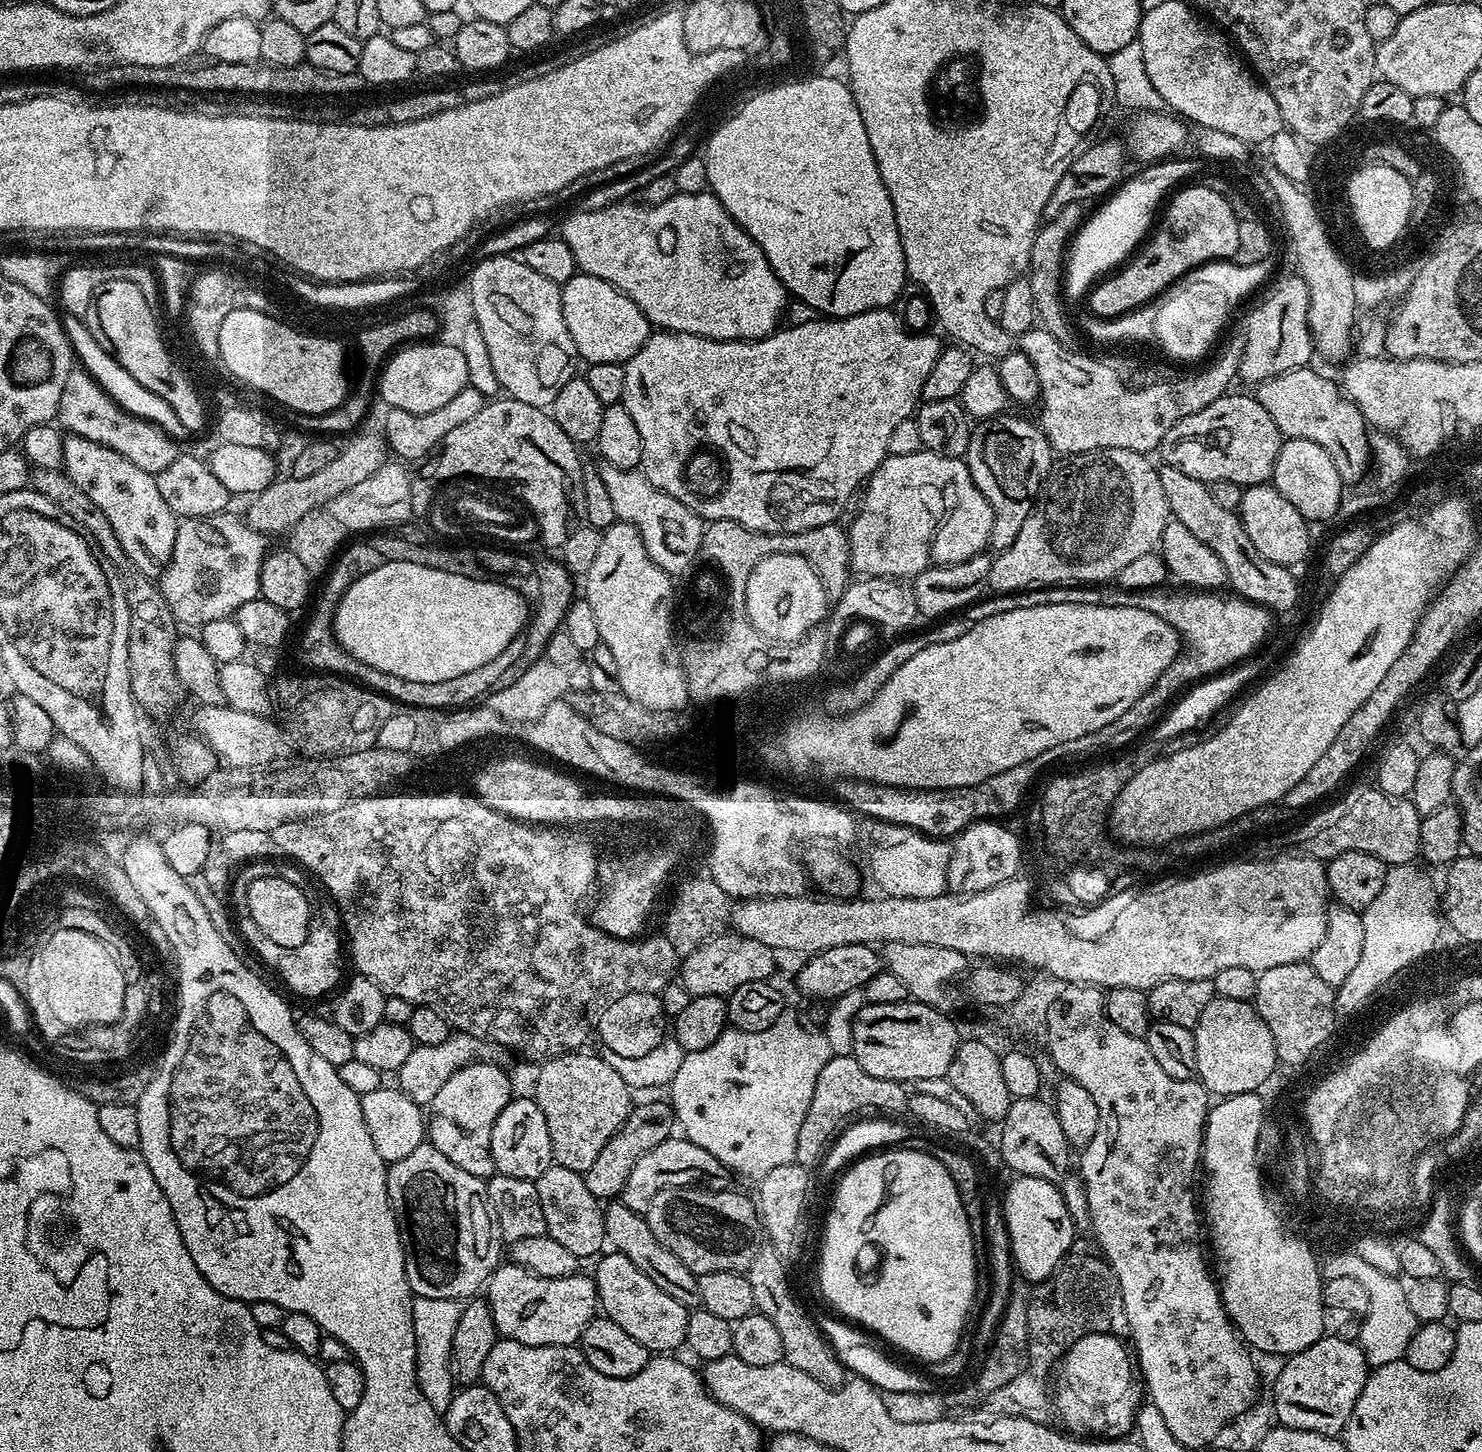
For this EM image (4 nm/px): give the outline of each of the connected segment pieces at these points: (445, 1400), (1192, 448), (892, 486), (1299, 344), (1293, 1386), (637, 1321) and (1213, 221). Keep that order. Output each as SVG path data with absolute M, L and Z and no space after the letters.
M415 1297L412 1302L412 1325L418 1337L418 1371L416 1383L421 1394L438 1410L450 1406L454 1395L454 1365L452 1363L452 1343L454 1330L458 1330L461 1305L450 1298Z
M1226 394L1210 402L1206 410L1198 410L1198 414L1182 418L1170 426L1170 430L1166 430L1158 456L1164 459L1167 467L1182 470L1182 474L1209 486L1220 480L1241 486L1271 481L1274 462L1282 443L1278 426L1274 426L1274 418L1266 414L1255 395L1232 395Z
M927 450L905 456L888 455L883 460L876 473L868 477L863 485L862 495L859 497L860 513L853 518L852 525L848 528L848 562L857 577L903 581L905 578L914 578L933 566L969 560L972 556L981 555L989 547L994 510L990 502L986 502L978 486L974 486L972 469L964 463L963 459L955 460Z
M1297 274L1284 280L1252 313L1244 324L1244 353L1240 359L1239 379L1251 386L1305 367L1314 356L1312 335L1308 329L1308 287Z
M1325 1334L1318 1342L1311 1344L1306 1350L1295 1352L1283 1361L1284 1369L1276 1376L1276 1389L1272 1392L1272 1404L1276 1407L1276 1416L1285 1428L1310 1430L1323 1436L1336 1436L1348 1427L1348 1419L1354 1410L1354 1402L1358 1402L1358 1394L1362 1394L1362 1386L1366 1386L1370 1365L1364 1356L1364 1349L1355 1339L1344 1339L1338 1335Z
M605 1251L596 1262L596 1298L603 1315L622 1326L622 1330L626 1330L630 1338L642 1342L649 1354L675 1353L675 1348L679 1344L681 1347L686 1341L689 1305L678 1302L678 1298L670 1298L670 1294L666 1294L662 1286L654 1286L654 1282L650 1282L650 1278L642 1274L642 1270L638 1270L638 1266L634 1266L634 1262L630 1262L630 1258L620 1252Z
M1207 183L1183 188L1167 201L1154 231L1143 241L1139 251L1123 266L1105 275L1091 289L1087 297L1088 304L1092 307L1089 308L1091 315L1101 318L1127 316L1129 312L1155 300L1171 284L1194 269L1235 257L1241 217L1231 201L1222 194L1215 193Z

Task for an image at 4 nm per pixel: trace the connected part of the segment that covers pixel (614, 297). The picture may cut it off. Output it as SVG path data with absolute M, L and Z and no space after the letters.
M577 274L563 284L560 297L562 318L566 318L566 330L570 330L576 355L581 361L624 364L648 341L650 325L642 310L625 292L610 286L610 282L597 276Z

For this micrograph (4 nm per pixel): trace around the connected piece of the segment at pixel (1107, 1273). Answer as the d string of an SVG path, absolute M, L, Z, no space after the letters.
M1069 1251L1068 1255L1046 1277L1035 1285L1034 1294L1028 1298L1028 1339L1030 1341L1030 1354L1036 1360L1052 1360L1063 1356L1066 1349L1074 1341L1083 1336L1090 1336L1095 1332L1111 1333L1112 1304L1114 1308L1114 1277L1107 1260L1103 1255L1092 1252Z

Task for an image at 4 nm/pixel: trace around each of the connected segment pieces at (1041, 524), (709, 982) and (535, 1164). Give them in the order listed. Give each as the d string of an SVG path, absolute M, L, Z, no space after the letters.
M1100 448L1096 452L1080 452L1077 456L1068 456L1065 459L1065 464L1060 469L1057 467L1043 481L1042 502L1037 503L1033 507L1032 513L1026 518L1026 522L1022 522L1022 530L1018 532L1018 538L1014 540L1009 548L1003 549L993 559L992 569L986 581L987 587L996 594L1011 594L1049 586L1092 586L1097 582L1108 582L1111 576L1112 579L1119 577L1122 566L1127 566L1128 563L1134 562L1134 558L1153 551L1159 545L1162 534L1166 530L1170 513L1166 502L1166 494L1162 490L1162 482L1160 481L1157 465L1152 465L1148 460L1151 459L1145 453L1135 452L1134 450L1122 450L1121 448Z
M721 934L713 936L699 948L693 948L683 957L678 968L679 979L690 990L693 996L727 997L738 986L746 982L759 980L771 981L776 972L777 953L767 948L754 938L746 938L739 934Z
M514 1098L502 1110L502 1114L498 1114L494 1134L490 1136L490 1150L494 1154L496 1171L501 1176L535 1181L547 1168L552 1167L550 1126L546 1126L546 1114L542 1114L535 1099Z

